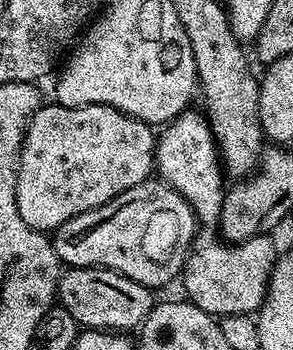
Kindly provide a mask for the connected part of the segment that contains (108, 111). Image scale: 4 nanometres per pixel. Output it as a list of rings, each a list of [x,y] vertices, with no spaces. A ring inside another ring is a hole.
[[[41,104],[28,121],[24,142],[20,145],[20,159],[16,166],[18,215],[22,215],[26,227],[51,234],[62,223],[66,223],[66,219],[74,219],[74,215],[82,215],[82,211],[94,211],[94,207],[110,203],[110,199],[122,195],[122,191],[130,191],[130,187],[138,187],[138,183],[153,176],[156,139],[153,126],[112,106]]]

